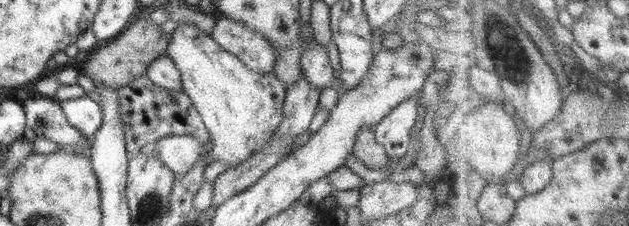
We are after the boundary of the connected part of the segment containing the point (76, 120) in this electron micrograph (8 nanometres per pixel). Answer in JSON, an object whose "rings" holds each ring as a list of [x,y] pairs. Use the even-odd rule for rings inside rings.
{"rings":[[[86,97],[59,101],[58,105],[65,112],[67,122],[84,136],[92,137],[99,131],[103,123],[103,108],[100,103]]]}

